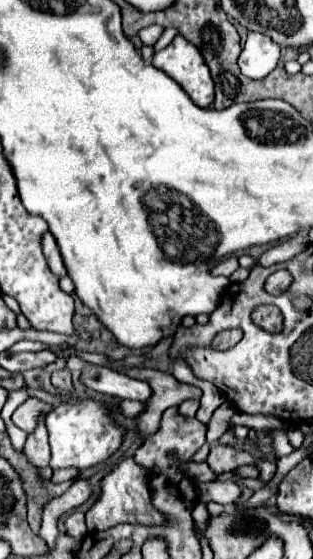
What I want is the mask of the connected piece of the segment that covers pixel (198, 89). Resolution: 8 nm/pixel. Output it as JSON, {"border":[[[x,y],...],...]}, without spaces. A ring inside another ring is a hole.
{"border":[[[175,36],[167,48],[155,52],[153,66],[171,76],[199,108],[213,104],[215,94],[209,68],[199,50],[183,36]]]}

